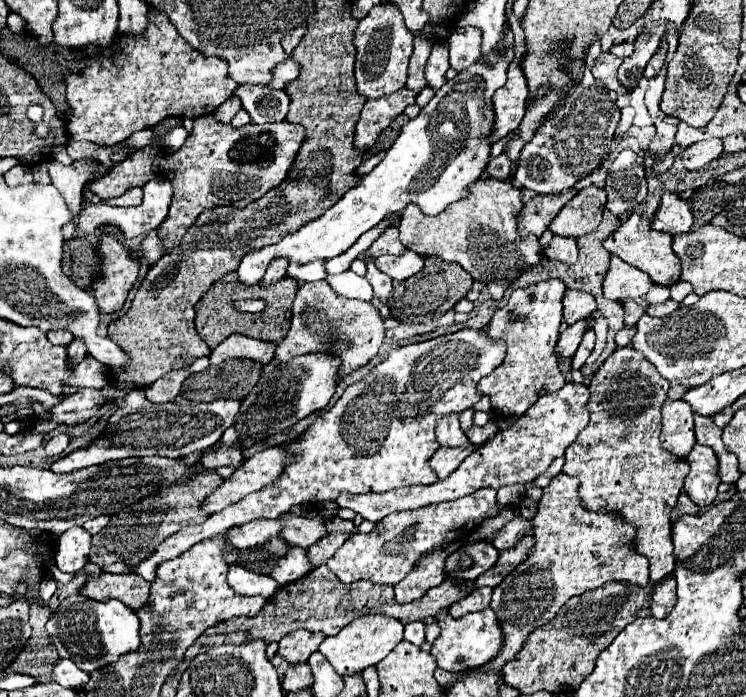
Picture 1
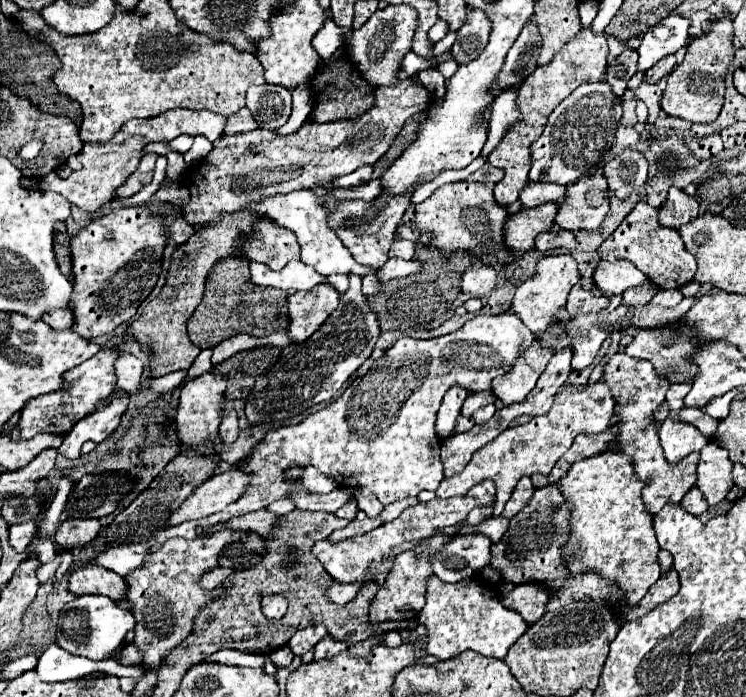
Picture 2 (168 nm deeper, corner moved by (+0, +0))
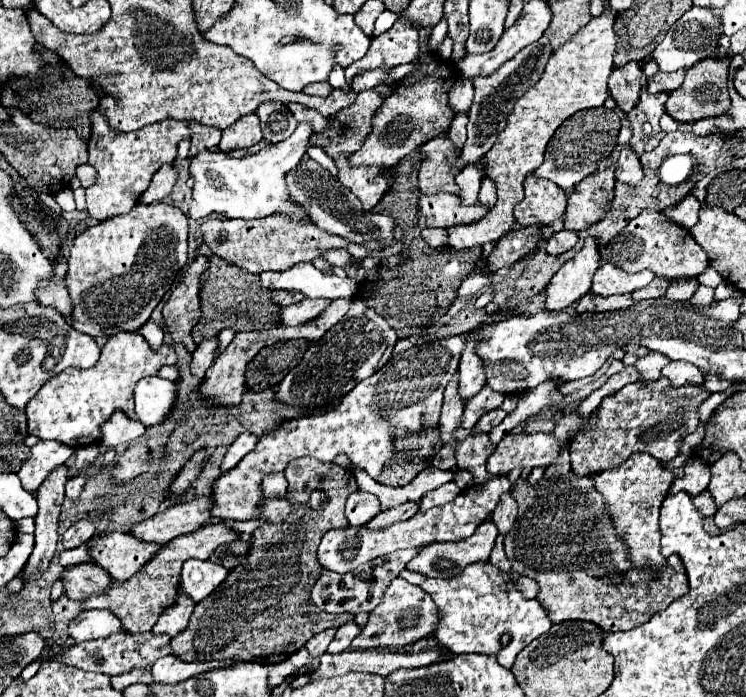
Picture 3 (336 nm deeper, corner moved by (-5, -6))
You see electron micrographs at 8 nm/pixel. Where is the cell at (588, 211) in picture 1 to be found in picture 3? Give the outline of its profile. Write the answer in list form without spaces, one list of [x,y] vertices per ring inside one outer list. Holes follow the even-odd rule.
[[[615,169],[595,171],[575,185],[565,211],[565,229],[581,231],[607,215],[613,203]]]

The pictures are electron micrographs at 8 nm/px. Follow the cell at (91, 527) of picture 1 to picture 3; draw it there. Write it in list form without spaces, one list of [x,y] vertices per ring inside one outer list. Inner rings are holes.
[[[79,519],[75,521],[63,535],[63,547],[65,549],[73,549],[79,547],[83,543],[87,543],[91,539],[91,535],[95,533],[95,525],[89,519]]]

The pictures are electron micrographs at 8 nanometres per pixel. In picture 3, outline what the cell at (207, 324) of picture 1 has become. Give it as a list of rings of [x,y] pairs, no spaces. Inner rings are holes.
[[[217,255],[209,257],[209,267],[201,275],[199,299],[201,299],[201,319],[191,331],[195,343],[211,339],[227,327],[235,331],[253,331],[253,329],[263,331],[281,325],[279,305],[275,305],[269,299],[269,289],[259,285],[259,275],[253,275],[237,265],[231,265],[229,261]]]

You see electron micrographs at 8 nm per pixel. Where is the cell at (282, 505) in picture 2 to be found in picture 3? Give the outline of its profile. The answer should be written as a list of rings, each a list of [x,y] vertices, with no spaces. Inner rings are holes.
[[[256,519],[244,522],[235,521],[232,524],[232,529],[243,534],[245,537],[250,537],[253,531],[257,529],[257,527],[263,525],[263,523],[267,523],[267,521],[265,521],[265,519]]]

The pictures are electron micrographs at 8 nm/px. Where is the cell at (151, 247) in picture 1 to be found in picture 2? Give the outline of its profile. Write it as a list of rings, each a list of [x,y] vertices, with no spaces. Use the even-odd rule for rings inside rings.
[[[182,217],[174,219],[174,221],[168,225],[168,239],[170,239],[174,245],[182,245],[184,241],[190,239],[192,233],[194,233],[194,227],[190,227]]]

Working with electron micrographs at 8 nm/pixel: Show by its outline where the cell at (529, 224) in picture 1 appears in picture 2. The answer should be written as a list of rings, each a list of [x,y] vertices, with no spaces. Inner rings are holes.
[[[538,205],[538,209],[520,209],[506,223],[506,245],[514,251],[528,251],[534,239],[554,225],[558,205]]]

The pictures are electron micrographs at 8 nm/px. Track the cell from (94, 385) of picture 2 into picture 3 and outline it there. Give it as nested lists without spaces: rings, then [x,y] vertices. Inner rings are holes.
[[[119,333],[107,337],[101,349],[99,361],[89,369],[69,367],[55,379],[47,381],[45,387],[27,403],[27,425],[29,433],[39,439],[55,439],[71,447],[93,445],[101,441],[101,425],[115,413],[123,411],[135,419],[133,389],[143,377],[159,373],[163,365],[175,365],[177,353],[173,345],[163,343],[159,351],[151,351],[149,343],[139,333]]]

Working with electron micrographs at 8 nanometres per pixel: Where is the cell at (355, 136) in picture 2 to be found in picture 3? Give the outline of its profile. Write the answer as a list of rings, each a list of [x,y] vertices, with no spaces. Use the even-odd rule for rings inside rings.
[[[419,29],[419,45],[421,51],[417,55],[417,59],[413,63],[417,63],[419,67],[413,69],[399,85],[397,89],[385,99],[385,103],[377,109],[375,117],[373,117],[373,131],[367,137],[365,145],[351,155],[349,163],[353,167],[357,165],[385,165],[385,167],[393,167],[397,165],[405,155],[409,155],[411,151],[415,151],[419,145],[423,145],[425,141],[429,141],[435,135],[441,135],[451,119],[453,119],[453,109],[449,105],[449,91],[455,85],[455,81],[459,79],[459,69],[453,63],[451,69],[451,61],[449,59],[441,59],[439,55],[435,55],[435,51],[431,51],[427,47],[431,37],[431,31],[421,31]]]

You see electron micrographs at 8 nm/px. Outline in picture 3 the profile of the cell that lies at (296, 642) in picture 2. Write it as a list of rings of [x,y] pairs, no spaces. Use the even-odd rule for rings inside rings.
[[[331,627],[331,629],[325,629],[325,631],[321,631],[321,633],[317,633],[317,635],[313,635],[309,641],[307,641],[307,651],[311,653],[311,657],[319,657],[319,655],[323,655],[325,651],[327,651],[327,645],[331,643],[331,639],[335,637],[335,627]]]

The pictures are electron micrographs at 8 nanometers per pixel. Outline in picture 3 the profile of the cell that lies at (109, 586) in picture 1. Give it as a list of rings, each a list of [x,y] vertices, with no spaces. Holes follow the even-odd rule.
[[[81,563],[65,569],[61,581],[69,599],[85,601],[87,597],[103,593],[109,587],[111,577],[107,571],[103,571],[103,567],[97,567],[95,563]]]

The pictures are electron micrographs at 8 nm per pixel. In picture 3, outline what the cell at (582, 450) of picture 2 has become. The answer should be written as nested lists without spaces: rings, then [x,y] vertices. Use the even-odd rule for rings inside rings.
[[[667,379],[657,383],[631,383],[613,395],[607,395],[595,417],[595,427],[571,439],[571,467],[577,475],[593,475],[627,461],[631,453],[643,451],[655,459],[669,461],[679,453],[685,435],[699,425],[699,405],[711,393],[705,387],[671,387]]]

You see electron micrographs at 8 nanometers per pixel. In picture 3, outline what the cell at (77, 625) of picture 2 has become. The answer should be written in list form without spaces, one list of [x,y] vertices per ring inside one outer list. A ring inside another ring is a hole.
[[[91,609],[91,611],[81,611],[71,623],[69,623],[69,635],[75,639],[75,643],[91,641],[91,639],[101,639],[111,633],[123,631],[123,625],[119,619],[103,609]]]

